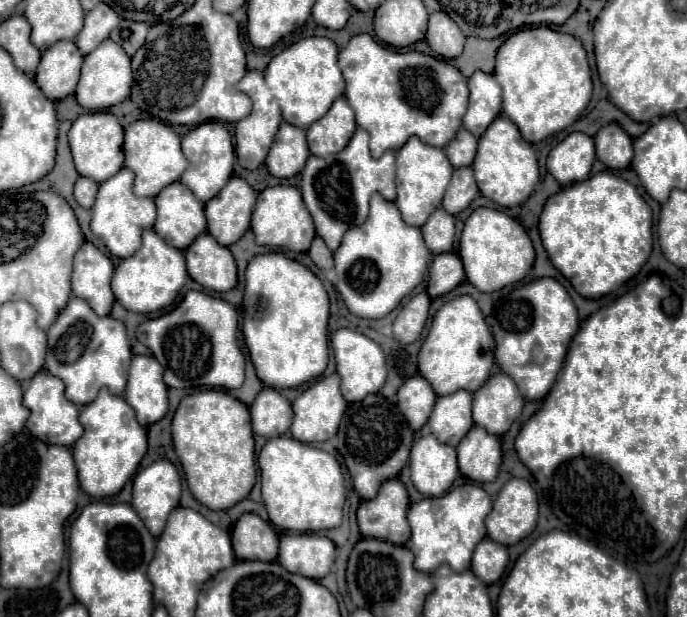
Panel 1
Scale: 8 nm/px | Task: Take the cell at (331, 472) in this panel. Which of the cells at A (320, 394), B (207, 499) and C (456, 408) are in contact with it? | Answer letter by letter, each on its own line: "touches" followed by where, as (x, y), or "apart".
A: touches (304, 441)
B: touches (256, 465)
C: apart

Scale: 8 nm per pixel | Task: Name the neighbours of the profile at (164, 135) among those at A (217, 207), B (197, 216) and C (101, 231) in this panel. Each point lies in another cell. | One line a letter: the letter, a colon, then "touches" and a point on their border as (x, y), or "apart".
A: apart
B: touches (165, 186)
C: touches (133, 184)

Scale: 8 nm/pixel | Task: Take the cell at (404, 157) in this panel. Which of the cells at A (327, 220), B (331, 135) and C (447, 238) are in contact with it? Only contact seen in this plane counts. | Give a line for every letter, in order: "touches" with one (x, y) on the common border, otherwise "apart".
A: touches (395, 175)
B: apart
C: touches (429, 215)

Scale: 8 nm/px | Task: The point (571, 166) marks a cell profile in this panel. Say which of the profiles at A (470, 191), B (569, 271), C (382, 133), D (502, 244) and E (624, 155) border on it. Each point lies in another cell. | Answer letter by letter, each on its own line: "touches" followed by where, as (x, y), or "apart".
A: apart
B: touches (577, 182)
C: apart
D: apart
E: touches (594, 148)

